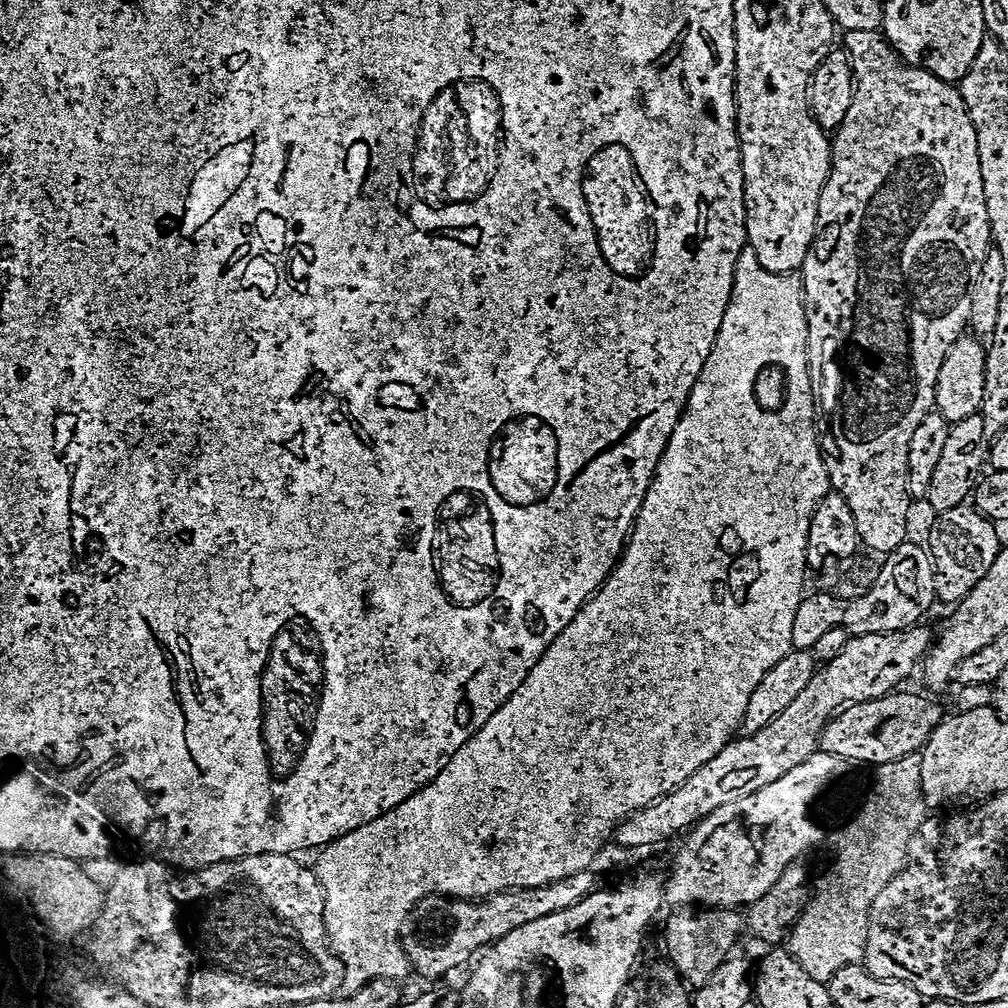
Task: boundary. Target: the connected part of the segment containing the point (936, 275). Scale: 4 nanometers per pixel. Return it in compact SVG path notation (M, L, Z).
M850 30L849 32L844 32L842 38L844 38L842 47L852 67L852 101L850 102L850 110L846 110L846 118L842 118L839 128L835 129L834 135L830 140L832 168L828 171L828 177L822 186L822 194L818 198L816 237L812 239L812 248L804 259L802 291L804 294L804 313L806 314L806 322L808 323L809 357L816 358L816 355L820 352L820 376L818 372L818 420L820 425L818 428L818 439L820 442L820 451L824 453L824 465L828 471L828 483L838 495L846 498L846 506L850 506L850 510L854 514L854 526L856 527L859 543L863 547L865 544L866 547L873 548L873 550L868 549L873 553L880 552L879 554L887 554L894 551L898 545L905 543L907 536L904 535L908 532L908 504L910 505L910 497L906 490L906 474L908 473L906 450L910 450L910 438L914 435L914 430L918 427L918 422L922 422L924 415L933 411L936 402L938 370L942 370L942 358L946 358L946 350L950 350L950 346L962 335L968 322L968 315L970 314L970 294L968 291L972 289L972 280L980 269L978 251L976 252L976 239L984 240L984 242L991 241L992 232L988 228L986 202L982 194L982 170L978 170L978 137L974 135L974 125L970 123L970 114L964 109L959 87L953 86L949 81L938 78L934 74L930 74L925 68L917 68L916 65L905 62L896 53L896 49L877 30Z

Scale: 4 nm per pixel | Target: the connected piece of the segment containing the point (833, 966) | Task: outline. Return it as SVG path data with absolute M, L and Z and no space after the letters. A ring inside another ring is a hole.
M920 752L879 764L875 772L877 790L868 802L876 806L876 813L868 820L870 808L864 804L856 816L827 835L826 842L834 856L830 872L826 878L817 881L814 893L788 932L788 952L808 976L823 984L840 968L849 967L863 957L871 902L882 892L886 882L903 870L908 860L910 838L928 818L930 810L921 790Z

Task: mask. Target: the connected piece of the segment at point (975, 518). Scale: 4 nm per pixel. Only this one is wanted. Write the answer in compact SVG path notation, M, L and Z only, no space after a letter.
M959 504L945 512L935 513L932 525L928 528L926 547L932 560L934 590L939 603L955 606L960 603L978 582L994 566L994 558L1000 553L1002 541L996 533L997 525L982 515L975 506Z

